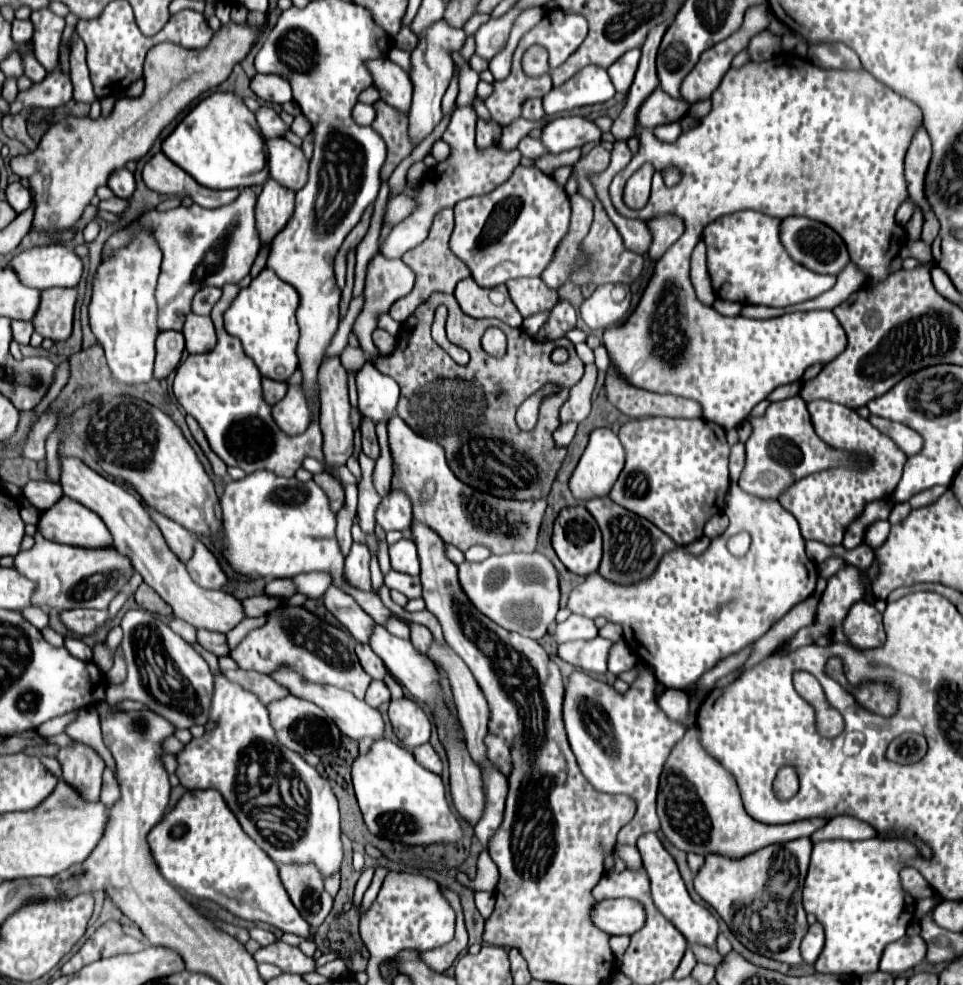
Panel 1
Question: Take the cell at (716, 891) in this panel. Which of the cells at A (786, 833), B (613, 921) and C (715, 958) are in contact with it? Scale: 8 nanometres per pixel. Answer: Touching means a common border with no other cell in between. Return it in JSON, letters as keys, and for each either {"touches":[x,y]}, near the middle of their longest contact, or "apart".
{"A":{"touches":[755,851]},"B":"apart","C":"apart"}

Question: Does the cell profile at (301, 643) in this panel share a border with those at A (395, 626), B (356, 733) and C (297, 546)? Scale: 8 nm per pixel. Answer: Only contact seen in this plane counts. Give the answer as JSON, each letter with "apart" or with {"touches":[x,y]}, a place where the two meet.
{"A":"apart","B":{"touches":[318,684]},"C":"apart"}

